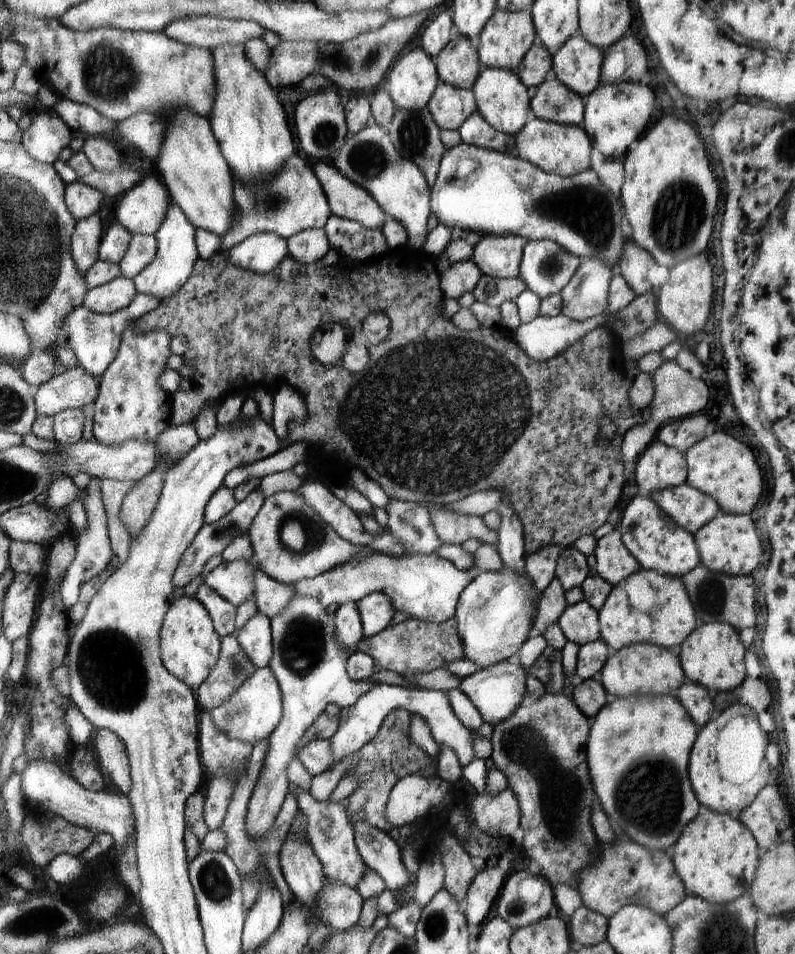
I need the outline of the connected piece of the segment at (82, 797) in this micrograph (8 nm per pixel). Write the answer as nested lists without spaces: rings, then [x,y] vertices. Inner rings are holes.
[[[30,762],[28,764],[28,770],[24,770],[24,774],[22,774],[22,790],[32,800],[48,804],[57,816],[62,816],[70,824],[76,824],[76,826],[87,828],[95,833],[108,832],[108,834],[112,834],[115,842],[114,846],[118,851],[121,851],[124,846],[134,841],[134,814],[132,814],[132,805],[130,804],[130,800],[128,800],[128,795],[124,793],[113,795],[103,791],[91,791],[78,784],[75,778],[64,774],[58,766],[48,766],[46,762]]]

